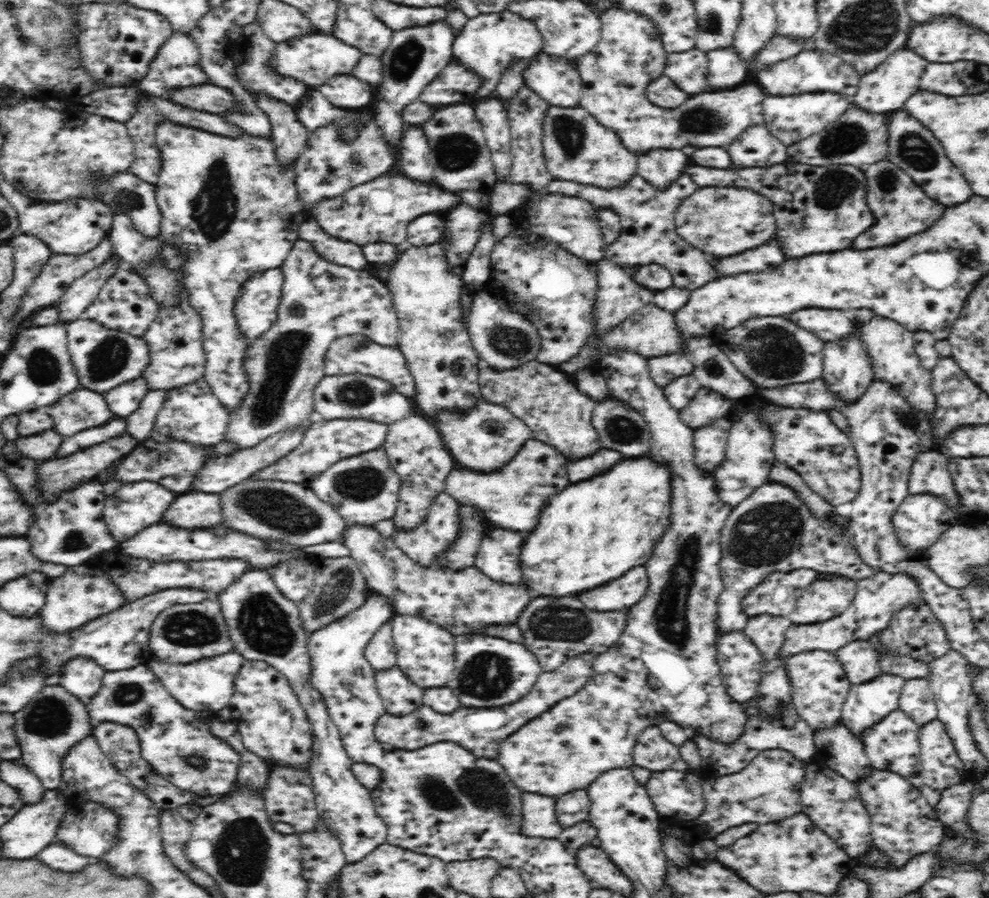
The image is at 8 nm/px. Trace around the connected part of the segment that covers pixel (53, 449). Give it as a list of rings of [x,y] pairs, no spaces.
[[[54,430],[34,434],[34,436],[18,437],[14,440],[16,448],[26,457],[38,462],[46,461],[48,458],[54,458],[62,444],[64,436],[56,434]]]

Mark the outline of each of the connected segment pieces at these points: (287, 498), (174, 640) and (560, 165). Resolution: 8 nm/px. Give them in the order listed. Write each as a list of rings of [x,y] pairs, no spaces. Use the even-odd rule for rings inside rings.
[[[244,479],[234,488],[222,492],[224,526],[236,532],[262,539],[283,540],[300,548],[325,542],[342,542],[347,524],[335,508],[320,500],[310,485],[301,485],[281,480]]]
[[[206,599],[199,603],[176,604],[160,612],[150,630],[150,654],[158,661],[184,664],[234,651],[220,601]]]
[[[579,104],[572,108],[549,105],[542,130],[545,163],[554,179],[611,189],[626,184],[637,173],[637,156],[624,146],[616,131],[598,123]]]

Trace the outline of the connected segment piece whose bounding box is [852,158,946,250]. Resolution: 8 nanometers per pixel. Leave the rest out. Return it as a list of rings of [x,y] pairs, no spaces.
[[[887,158],[869,164],[863,169],[866,177],[866,188],[868,188],[866,202],[868,208],[872,210],[874,224],[870,230],[866,229],[866,232],[854,240],[854,244],[852,244],[854,250],[896,244],[896,242],[905,240],[912,234],[924,232],[944,214],[946,209],[944,204],[928,197],[924,190],[914,184],[914,179],[906,171]]]

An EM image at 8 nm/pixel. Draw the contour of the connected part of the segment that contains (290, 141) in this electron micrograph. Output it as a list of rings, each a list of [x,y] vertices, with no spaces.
[[[253,94],[254,101],[268,115],[272,130],[271,139],[280,165],[289,165],[298,158],[309,137],[309,130],[298,120],[296,109],[263,94]]]

